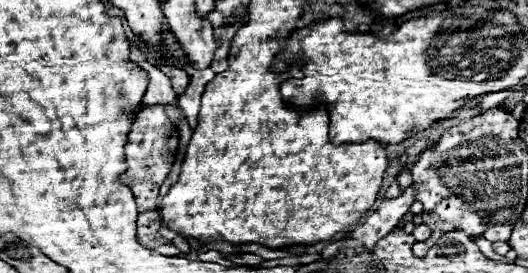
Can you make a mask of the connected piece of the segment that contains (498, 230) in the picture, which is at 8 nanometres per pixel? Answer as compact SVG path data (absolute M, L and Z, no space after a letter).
M492 225L488 227L488 231L484 231L484 239L488 241L508 241L510 237L510 231L512 231L512 225Z

